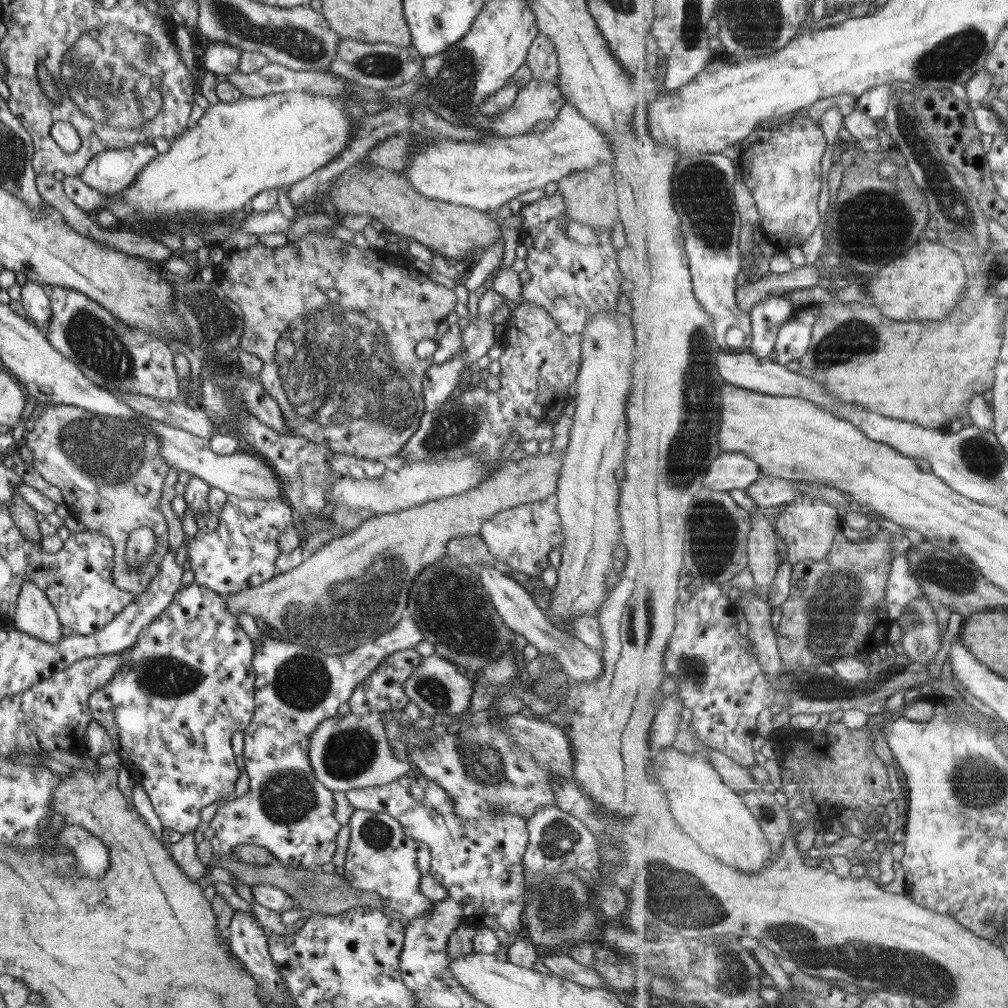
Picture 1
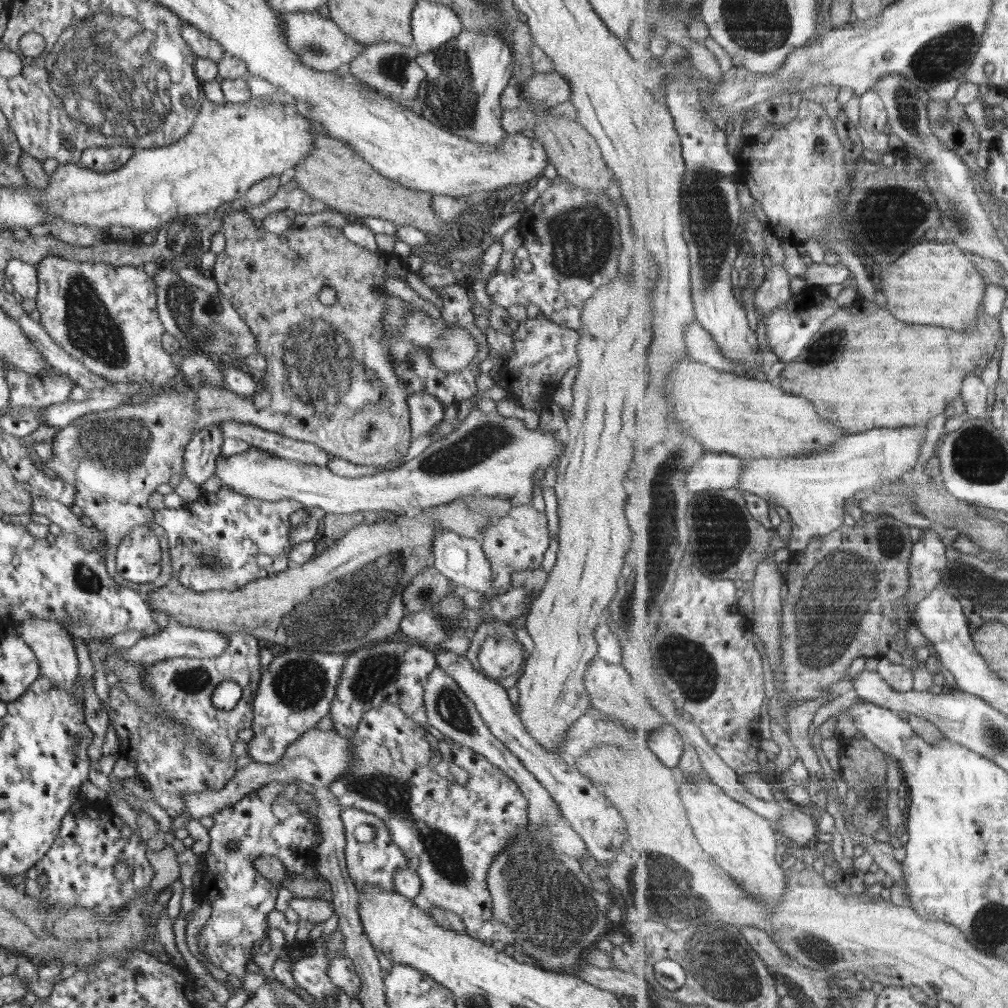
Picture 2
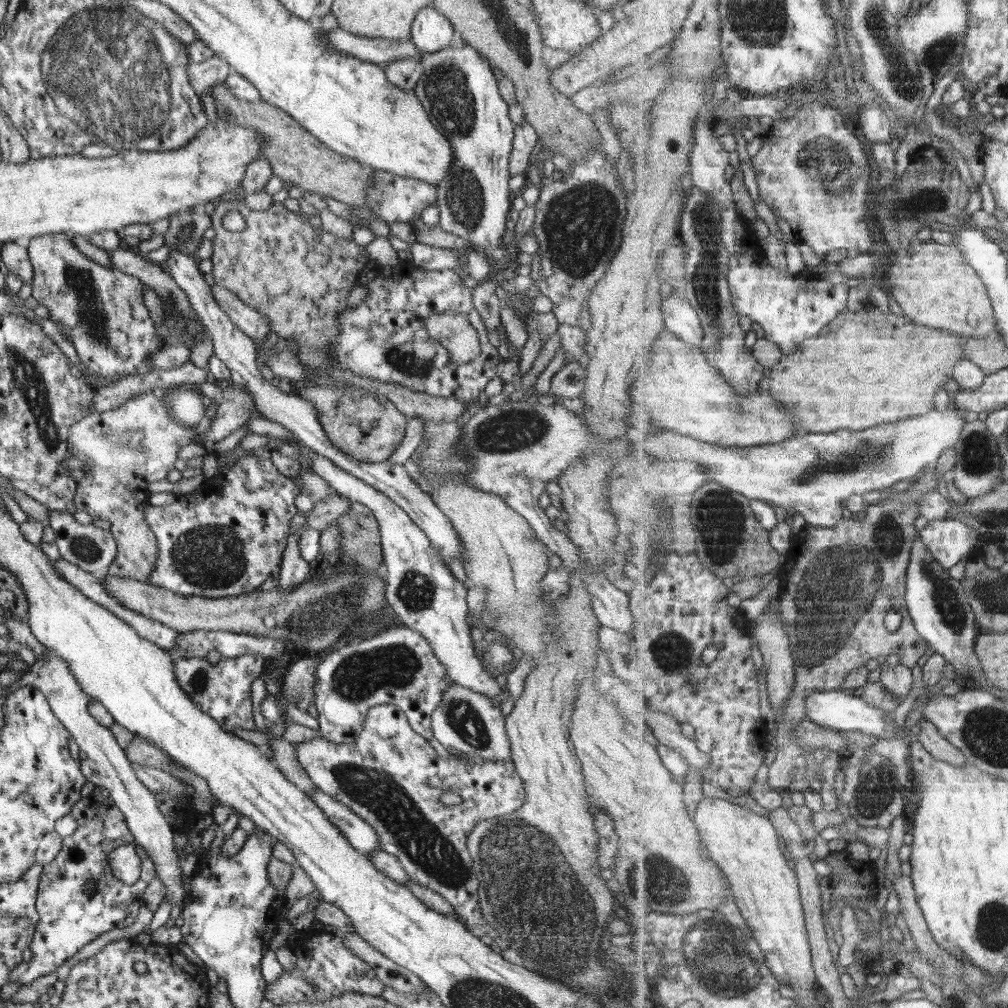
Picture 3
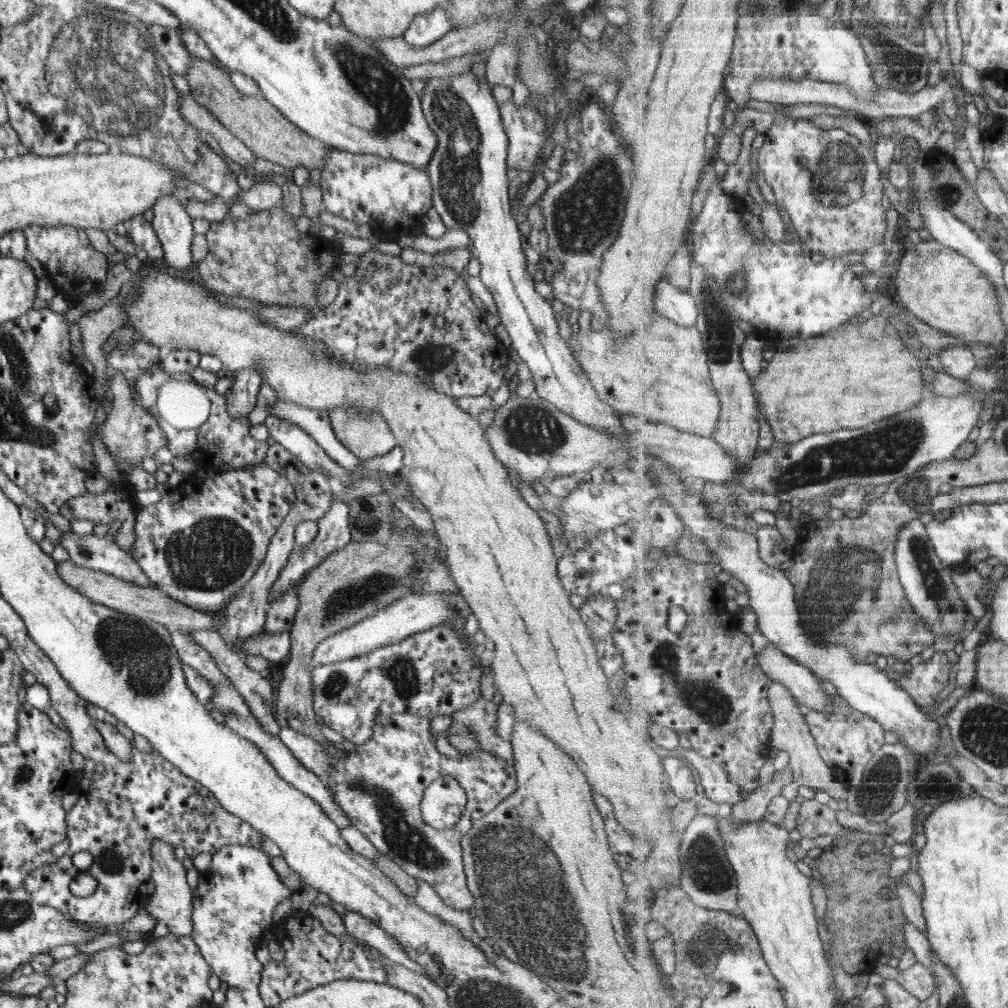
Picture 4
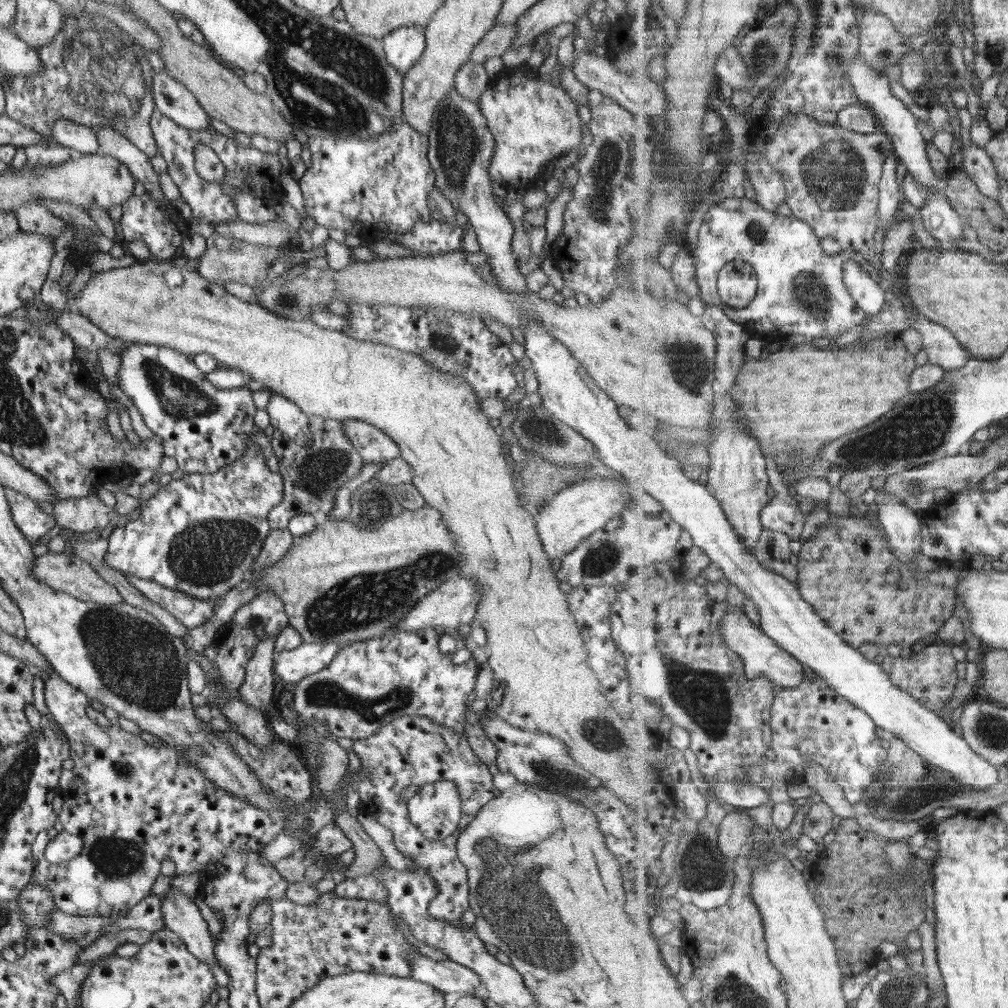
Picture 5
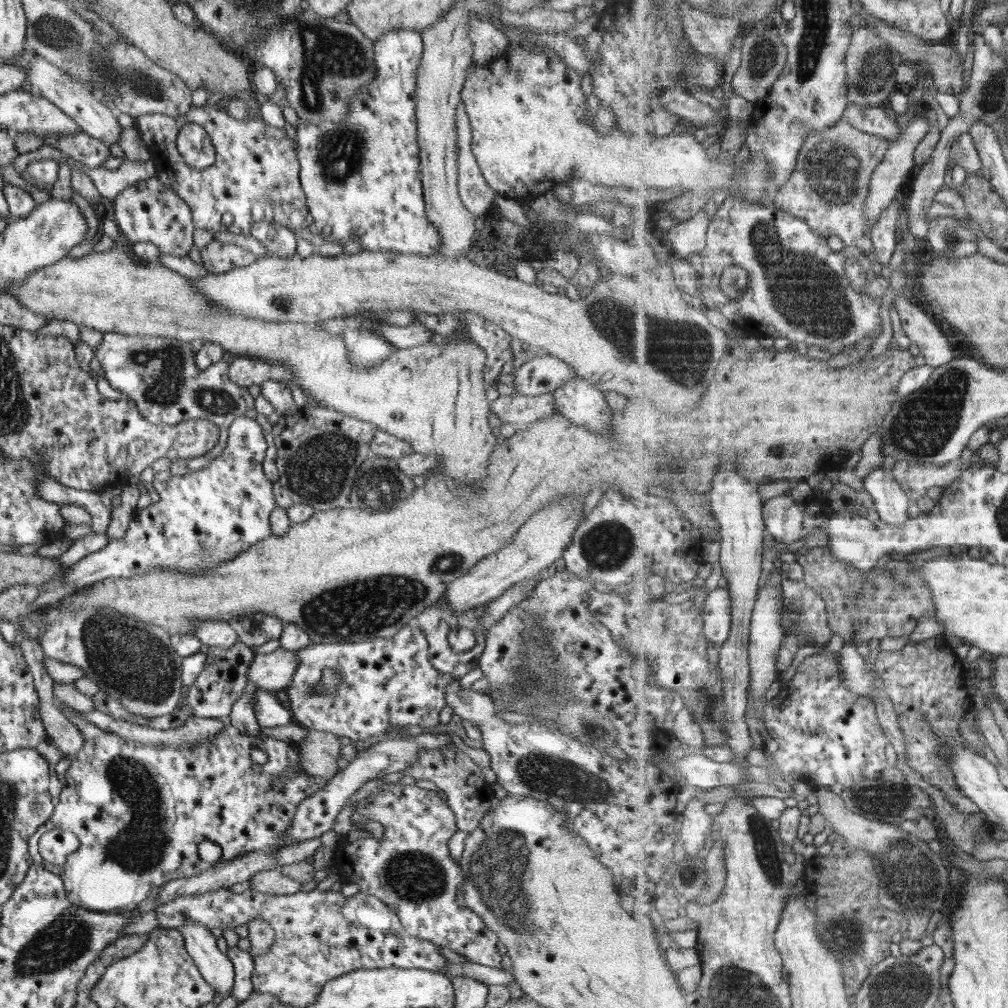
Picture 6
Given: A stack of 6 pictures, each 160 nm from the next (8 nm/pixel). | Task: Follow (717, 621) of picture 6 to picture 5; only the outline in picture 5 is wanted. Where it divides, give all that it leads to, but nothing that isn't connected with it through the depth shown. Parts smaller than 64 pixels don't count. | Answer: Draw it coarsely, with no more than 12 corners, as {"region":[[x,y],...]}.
{"region":[[731,604],[721,635],[751,678],[801,686],[807,666]]}

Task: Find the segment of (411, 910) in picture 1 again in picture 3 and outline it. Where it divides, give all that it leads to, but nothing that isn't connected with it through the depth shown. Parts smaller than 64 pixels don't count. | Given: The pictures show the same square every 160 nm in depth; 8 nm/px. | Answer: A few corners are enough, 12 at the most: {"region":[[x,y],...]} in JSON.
{"region":[[317,787],[310,799],[369,861],[381,850],[374,830]]}

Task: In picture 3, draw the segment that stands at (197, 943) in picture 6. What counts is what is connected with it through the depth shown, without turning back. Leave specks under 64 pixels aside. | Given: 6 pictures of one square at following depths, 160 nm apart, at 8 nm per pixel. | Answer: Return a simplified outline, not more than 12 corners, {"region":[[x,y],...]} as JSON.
{"region":[[50,649],[22,674],[85,759],[83,778],[108,790],[164,900],[186,890],[172,827],[108,727]]}

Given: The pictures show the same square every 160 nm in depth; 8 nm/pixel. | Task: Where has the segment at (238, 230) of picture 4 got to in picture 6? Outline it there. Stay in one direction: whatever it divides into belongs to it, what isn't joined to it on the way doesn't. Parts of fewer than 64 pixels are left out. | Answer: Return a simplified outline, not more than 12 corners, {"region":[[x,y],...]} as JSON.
{"region":[[213,240],[200,250],[208,273],[221,274],[256,258]]}

